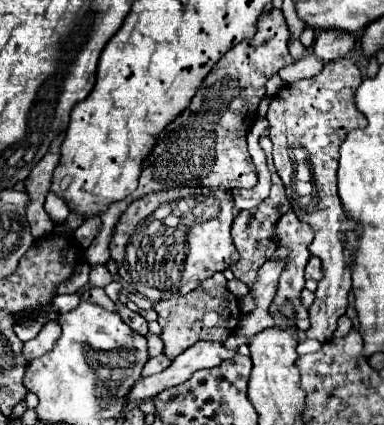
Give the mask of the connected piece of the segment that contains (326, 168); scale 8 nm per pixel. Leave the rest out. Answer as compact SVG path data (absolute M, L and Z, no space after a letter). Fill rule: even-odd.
M339 58L327 62L319 76L283 86L273 96L267 112L269 138L273 142L273 162L277 174L285 184L293 212L315 232L315 238L309 244L311 254L321 258L323 262L325 276L323 280L319 280L315 302L309 308L311 326L307 330L307 338L319 340L321 344L333 338L333 332L337 330L337 320L347 312L349 306L353 250L349 250L345 244L347 232L357 230L357 224L347 218L337 194L337 162L341 140L345 140L351 130L367 126L367 118L353 104L353 94L361 82L363 76L359 68L353 62ZM299 162L307 162L305 172L295 170Z

